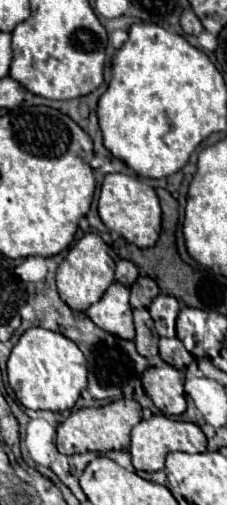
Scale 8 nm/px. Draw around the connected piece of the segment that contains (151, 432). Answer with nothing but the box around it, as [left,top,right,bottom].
[130,415,206,471]

